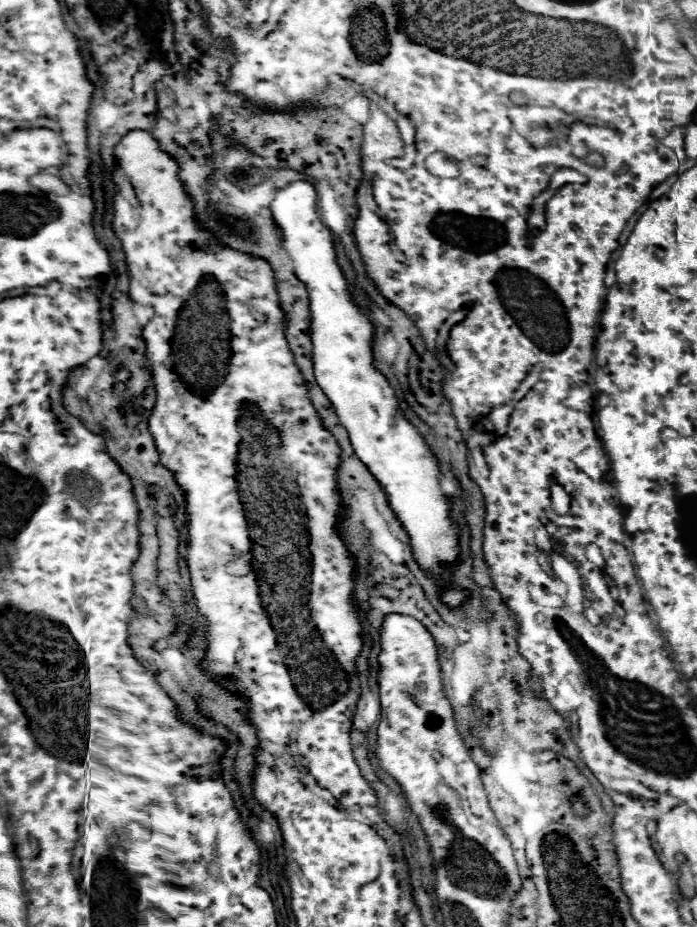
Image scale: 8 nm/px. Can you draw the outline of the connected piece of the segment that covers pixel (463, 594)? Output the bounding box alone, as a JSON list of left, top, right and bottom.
[443,586,469,606]

